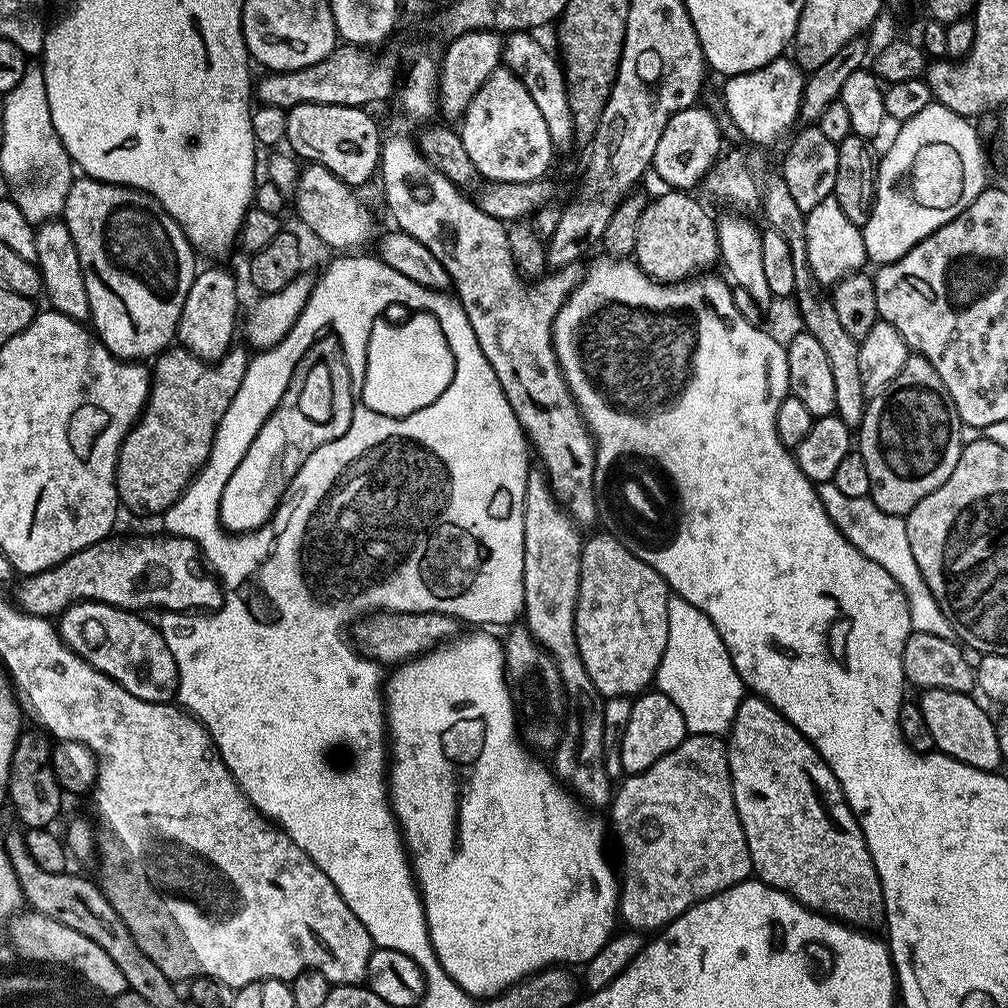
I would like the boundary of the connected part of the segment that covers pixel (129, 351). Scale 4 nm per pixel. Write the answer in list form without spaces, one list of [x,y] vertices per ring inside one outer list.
[[[91,178],[73,179],[62,219],[70,230],[70,238],[74,238],[78,262],[82,262],[92,311],[90,324],[95,335],[112,351],[113,356],[122,360],[148,362],[159,356],[176,340],[178,318],[198,271],[197,253],[178,222],[166,214],[155,198],[137,188],[124,188],[120,184],[107,184]]]

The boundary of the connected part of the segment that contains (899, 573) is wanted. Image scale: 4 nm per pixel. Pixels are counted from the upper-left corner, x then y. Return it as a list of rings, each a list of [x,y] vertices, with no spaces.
[[[832,483],[819,485],[820,501],[830,514],[834,526],[846,540],[849,540],[853,549],[860,552],[877,569],[886,571],[894,582],[904,591],[908,598],[908,609],[910,610],[910,622],[917,632],[926,634],[938,634],[938,638],[956,640],[956,631],[946,622],[946,614],[938,606],[934,594],[930,594],[930,586],[926,586],[926,578],[922,578],[922,570],[918,570],[918,562],[914,562],[914,554],[910,551],[910,538],[906,534],[906,519],[903,516],[886,514],[878,510],[876,503],[868,496],[862,498],[846,498],[842,490]]]

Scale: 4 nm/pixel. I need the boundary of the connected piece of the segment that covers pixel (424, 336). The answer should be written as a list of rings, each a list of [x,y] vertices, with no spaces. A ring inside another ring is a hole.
[[[428,312],[409,315],[405,324],[387,324],[381,318],[368,335],[368,353],[366,354],[366,370],[362,394],[364,405],[383,416],[409,416],[422,406],[430,406],[446,386],[450,386],[450,378],[454,378],[454,354],[450,354],[450,346],[446,346],[446,334],[442,334],[442,326]]]

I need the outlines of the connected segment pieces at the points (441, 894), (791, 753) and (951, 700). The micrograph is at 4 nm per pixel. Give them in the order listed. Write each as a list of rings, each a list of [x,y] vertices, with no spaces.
[[[468,630],[465,636],[457,635],[423,656],[405,660],[391,669],[392,677],[389,680],[387,677],[384,692],[390,741],[388,798],[392,801],[392,812],[400,826],[400,835],[404,837],[412,875],[416,878],[420,900],[424,903],[424,917],[428,923],[434,954],[438,954],[442,970],[446,970],[446,974],[450,974],[450,978],[454,978],[454,982],[458,982],[458,986],[462,986],[462,990],[466,990],[466,994],[473,998],[496,996],[499,992],[505,992],[510,985],[519,984],[521,980],[553,966],[586,965],[594,958],[597,949],[603,947],[606,936],[613,933],[612,921],[617,921],[620,910],[618,876],[613,865],[612,868],[608,865],[608,856],[604,853],[605,821],[603,824],[598,817],[591,816],[596,814],[587,807],[576,808],[577,801],[570,795],[569,789],[556,779],[553,769],[535,760],[532,757],[535,755],[522,743],[518,735],[516,706],[512,703],[508,678],[504,675],[504,646],[488,632],[491,631]]]
[[[755,694],[745,695],[744,701],[738,706],[732,727],[726,736],[726,743],[728,745],[728,773],[732,775],[732,793],[736,803],[736,812],[744,827],[744,837],[752,855],[755,875],[770,887],[777,888],[779,892],[787,892],[804,907],[811,908],[813,912],[823,912],[825,916],[830,916],[833,920],[841,921],[857,930],[876,930],[872,928],[878,927],[879,924],[881,927],[885,923],[884,895],[872,855],[864,841],[860,823],[852,813],[852,807],[844,798],[840,783],[834,778],[834,774],[828,769],[824,759],[816,753],[815,746],[773,704],[769,704],[764,697]]]
[[[926,688],[919,693],[918,703],[930,734],[934,734],[935,751],[959,760],[966,766],[974,766],[987,772],[997,771],[1005,759],[998,750],[996,720],[988,717],[988,712],[975,700],[975,695],[941,688]]]

